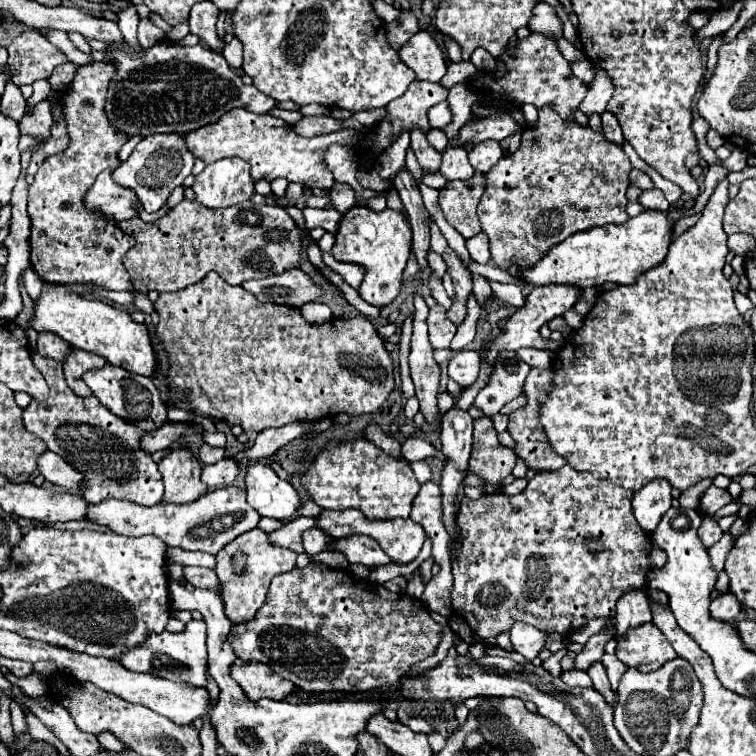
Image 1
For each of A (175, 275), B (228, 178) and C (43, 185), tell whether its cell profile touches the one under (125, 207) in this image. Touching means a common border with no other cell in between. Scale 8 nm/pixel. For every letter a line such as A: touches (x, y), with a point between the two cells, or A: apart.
A: touches (126, 218)
B: apart
C: touches (88, 190)

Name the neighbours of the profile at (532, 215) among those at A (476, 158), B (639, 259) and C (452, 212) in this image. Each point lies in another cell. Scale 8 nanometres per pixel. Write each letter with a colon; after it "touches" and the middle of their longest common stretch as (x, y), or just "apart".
A: touches (494, 164)
B: touches (571, 236)
C: touches (478, 203)

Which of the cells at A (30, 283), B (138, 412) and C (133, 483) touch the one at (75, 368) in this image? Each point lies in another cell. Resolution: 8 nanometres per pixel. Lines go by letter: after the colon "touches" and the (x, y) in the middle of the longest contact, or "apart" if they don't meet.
A: apart
B: touches (87, 372)
C: touches (70, 387)

